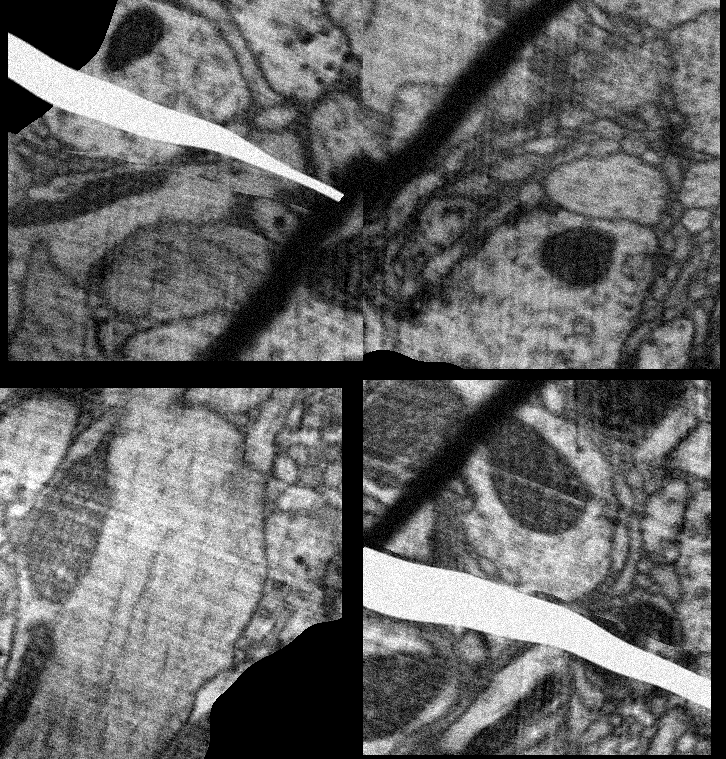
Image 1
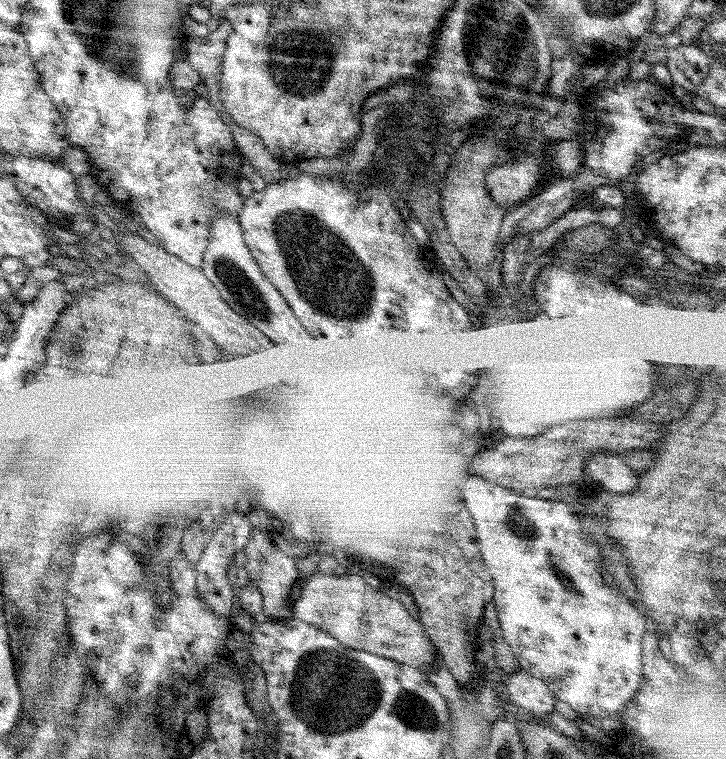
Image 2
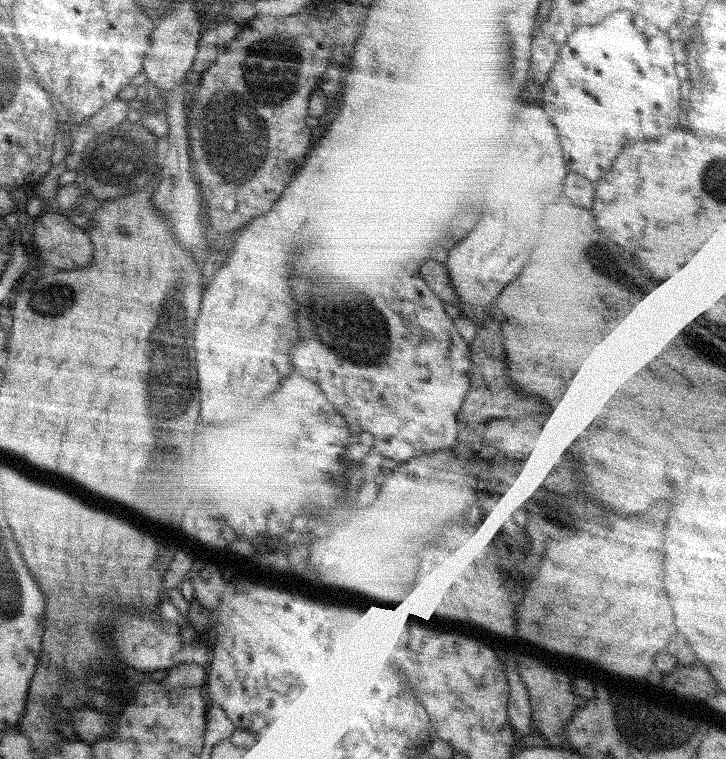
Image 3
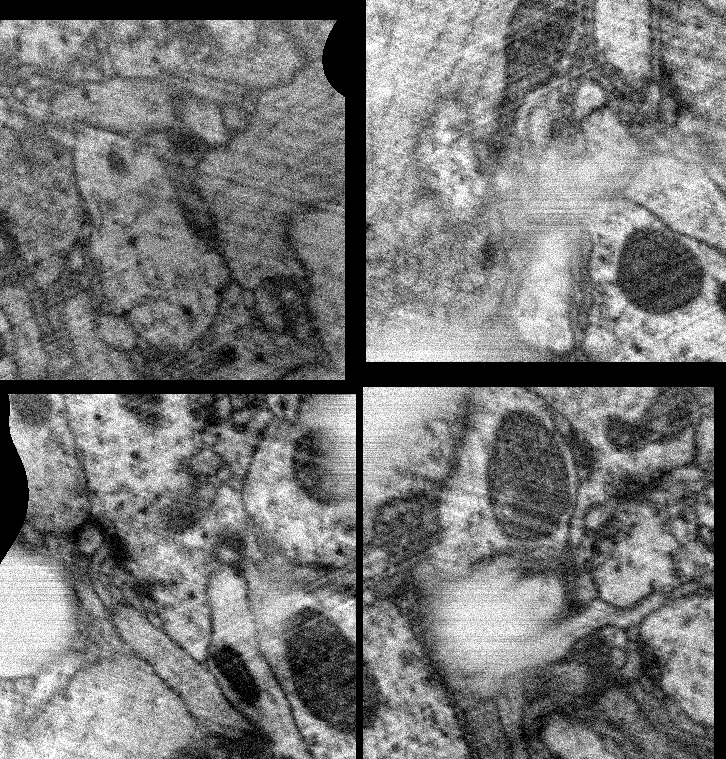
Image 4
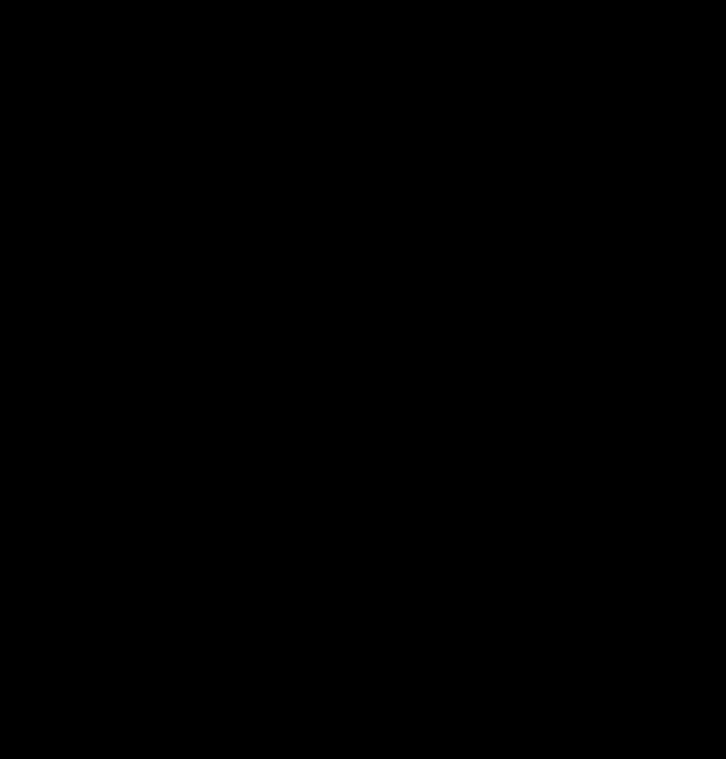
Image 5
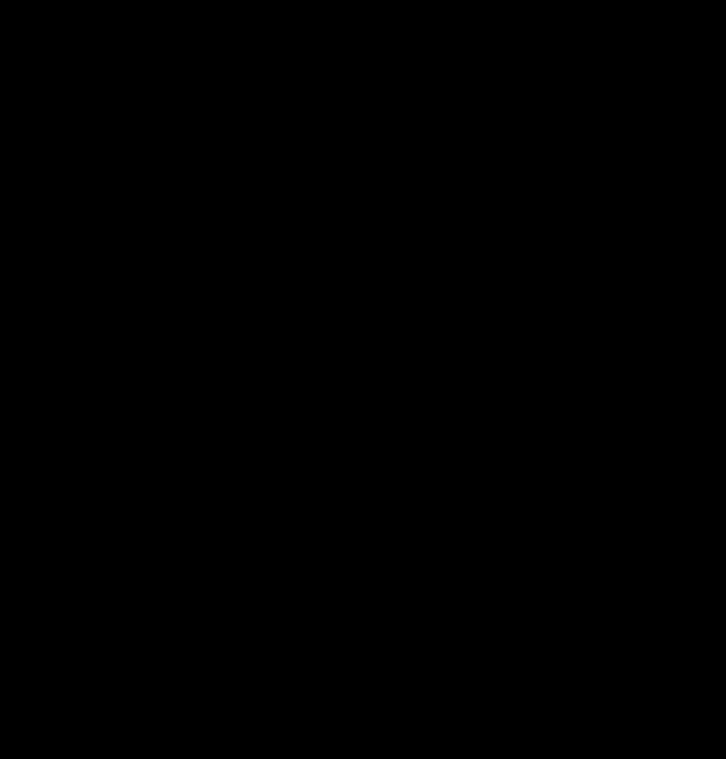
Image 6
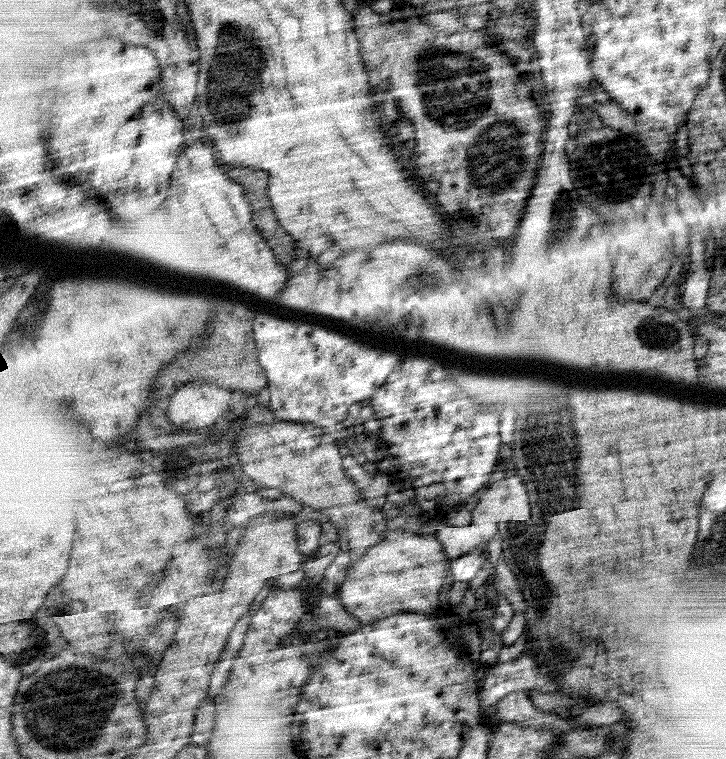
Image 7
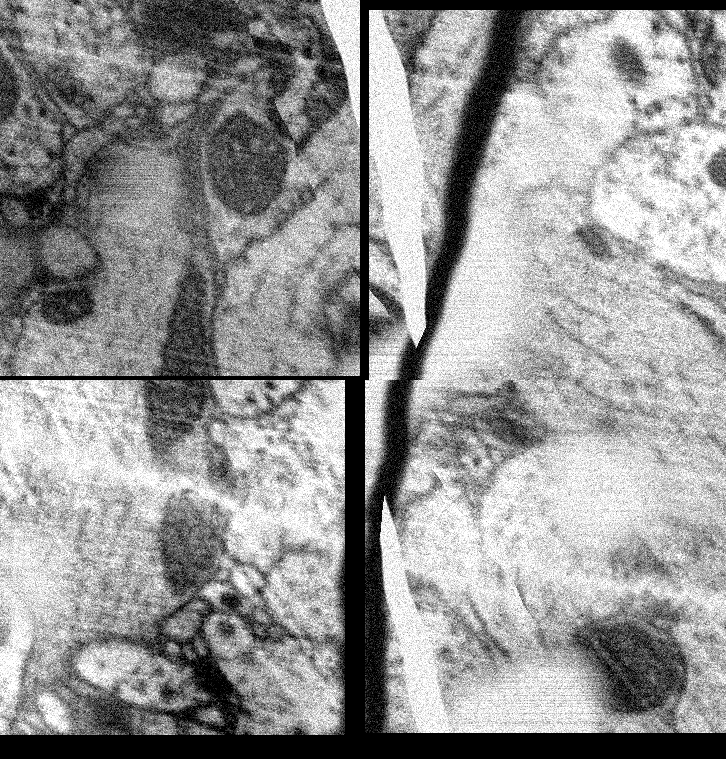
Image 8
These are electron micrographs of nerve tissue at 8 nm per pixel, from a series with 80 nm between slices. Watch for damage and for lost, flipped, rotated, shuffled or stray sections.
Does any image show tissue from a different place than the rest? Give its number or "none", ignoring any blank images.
none

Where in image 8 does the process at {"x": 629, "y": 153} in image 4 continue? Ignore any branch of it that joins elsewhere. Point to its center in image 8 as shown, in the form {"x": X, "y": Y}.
{"x": 254, "y": 540}

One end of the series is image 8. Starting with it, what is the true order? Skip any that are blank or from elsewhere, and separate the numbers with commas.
8, 3, 7, 1, 4, 2

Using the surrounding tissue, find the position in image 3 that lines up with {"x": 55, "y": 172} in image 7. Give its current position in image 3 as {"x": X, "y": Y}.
{"x": 668, "y": 132}

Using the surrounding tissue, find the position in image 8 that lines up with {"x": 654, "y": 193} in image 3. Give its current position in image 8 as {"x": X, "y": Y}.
{"x": 660, "y": 182}

